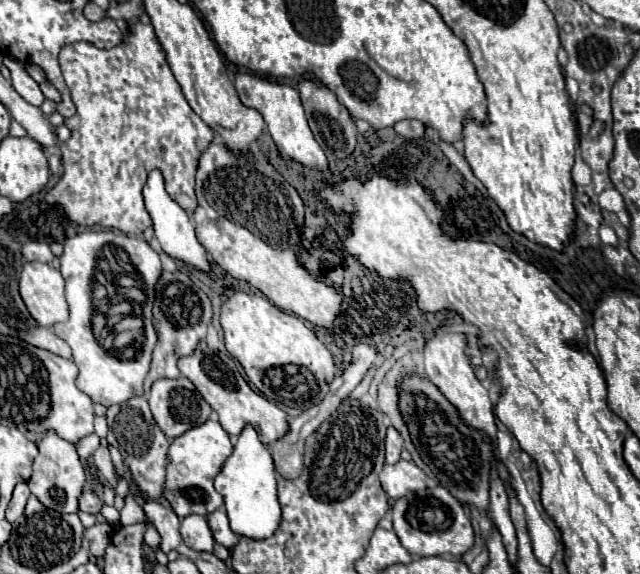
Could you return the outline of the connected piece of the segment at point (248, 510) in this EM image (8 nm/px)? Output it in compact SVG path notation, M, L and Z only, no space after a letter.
M246 425L238 435L234 453L226 459L222 471L214 479L214 487L220 495L224 495L226 513L234 533L246 535L250 539L266 539L276 531L280 523L276 467L268 451L268 445L260 441L260 435L252 425Z

